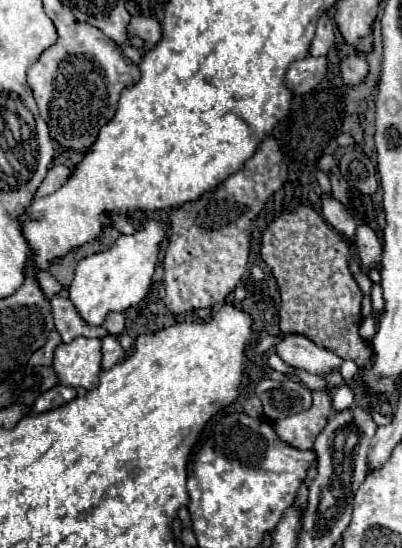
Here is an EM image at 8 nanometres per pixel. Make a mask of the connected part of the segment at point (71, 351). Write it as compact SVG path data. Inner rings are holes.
M76 337L68 345L58 345L54 351L52 367L58 373L62 385L94 389L98 385L98 373L102 363L102 351L98 339Z

